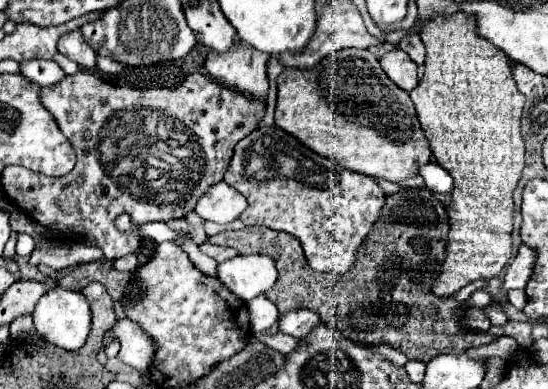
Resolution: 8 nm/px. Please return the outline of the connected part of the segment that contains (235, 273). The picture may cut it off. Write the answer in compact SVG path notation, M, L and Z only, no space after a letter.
M235 256L219 264L219 280L231 290L239 300L249 302L277 282L275 260L269 256Z

